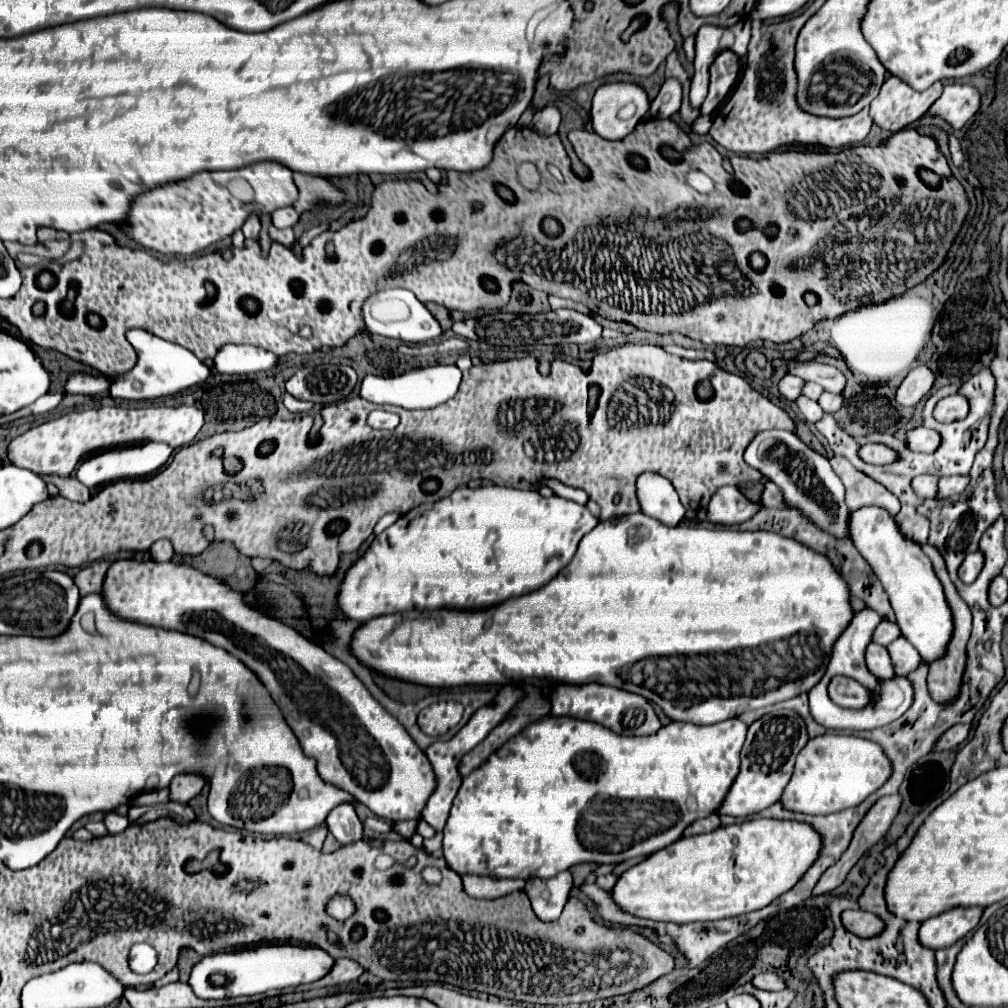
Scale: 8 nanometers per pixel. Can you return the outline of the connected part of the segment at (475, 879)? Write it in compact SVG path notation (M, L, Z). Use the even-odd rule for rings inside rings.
M464 875L462 883L464 883L464 891L474 899L498 899L498 897L504 897L512 891L518 891L518 881L514 881L514 879Z

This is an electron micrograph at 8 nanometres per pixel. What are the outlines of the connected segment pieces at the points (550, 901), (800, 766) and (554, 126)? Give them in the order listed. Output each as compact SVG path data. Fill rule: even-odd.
M564 871L552 879L526 881L524 893L528 895L532 909L540 921L556 921L568 901L570 889L572 875L570 871Z
M820 735L806 743L800 751L792 779L782 791L780 803L784 809L806 815L830 815L848 807L860 805L870 793L880 789L890 777L892 767L880 745L848 735Z
M548 105L540 111L536 111L530 127L536 129L540 135L554 135L554 133L558 133L558 125L560 125L560 111L558 111L558 107Z

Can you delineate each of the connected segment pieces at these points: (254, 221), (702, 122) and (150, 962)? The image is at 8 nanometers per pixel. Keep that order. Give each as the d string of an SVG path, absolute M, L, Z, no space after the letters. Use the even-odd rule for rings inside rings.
M250 215L250 217L244 221L242 231L244 231L244 237L258 239L258 231L260 231L260 219L258 219L256 215Z
M700 115L692 125L690 125L690 129L694 131L694 133L698 133L698 135L704 135L708 129L710 129L710 125L713 124L713 117Z
M134 945L130 951L130 969L136 973L148 973L156 965L156 951L150 945Z

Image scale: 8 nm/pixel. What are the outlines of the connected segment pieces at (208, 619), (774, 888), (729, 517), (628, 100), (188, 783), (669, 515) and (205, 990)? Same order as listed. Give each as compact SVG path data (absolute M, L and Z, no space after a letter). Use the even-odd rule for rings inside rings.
M132 557L116 559L106 571L100 593L106 601L106 607L116 617L188 633L238 657L268 689L270 697L280 707L284 721L296 735L304 755L316 759L316 771L326 783L344 789L358 803L364 803L374 815L386 821L420 819L428 797L436 789L436 775L428 757L406 733L406 729L368 693L352 669L326 653L320 645L306 639L280 619L268 617L264 611L250 605L244 593L234 591L222 579L202 573L186 563L156 563L154 559L136 561Z
M752 819L730 827L718 827L716 831L682 837L672 845L652 853L638 865L624 871L616 885L610 889L612 901L622 913L630 913L640 919L664 921L664 923L692 923L692 921L716 921L750 913L772 903L780 893L792 889L802 877L804 869L812 865L820 853L820 837L812 833L810 825L778 819Z
M724 486L712 495L706 509L701 508L697 511L697 519L702 522L731 526L752 519L752 515L762 507L764 507L762 503L754 503L746 499L737 487Z
M606 83L592 99L594 131L608 141L624 139L646 117L650 101L634 83Z
M182 773L172 779L172 801L188 803L192 797L196 797L204 787L204 777L196 773Z
M646 471L638 475L636 497L640 503L640 511L664 525L678 525L686 513L676 489L660 473Z
M260 945L252 949L240 949L230 953L212 953L194 965L190 985L200 999L224 999L238 995L256 995L270 989L296 987L322 979L334 965L334 959L320 947L298 945ZM220 973L226 977L226 985L212 985L210 975Z

